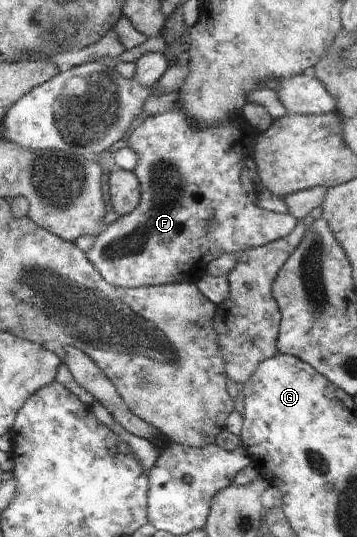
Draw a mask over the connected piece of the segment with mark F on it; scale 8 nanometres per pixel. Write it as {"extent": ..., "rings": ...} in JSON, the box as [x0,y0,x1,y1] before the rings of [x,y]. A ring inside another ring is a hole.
{"extent":[86,101,298,288],"rings":[[[175,101],[174,110],[163,114],[152,114],[143,116],[137,125],[130,131],[131,135],[128,140],[128,145],[140,157],[133,173],[137,176],[141,186],[141,199],[139,205],[130,213],[124,216],[119,216],[116,221],[107,226],[102,233],[95,239],[93,246],[86,252],[87,259],[91,265],[101,274],[107,283],[114,286],[124,288],[136,288],[143,286],[160,286],[165,284],[182,284],[189,282],[196,283],[200,277],[205,274],[205,268],[210,261],[217,259],[222,253],[237,252],[240,253],[244,249],[259,247],[265,245],[274,239],[279,239],[288,236],[296,226],[298,219],[295,219],[290,213],[282,214],[280,212],[272,212],[264,208],[258,207],[252,203],[251,199],[246,195],[242,188],[240,178],[241,170],[245,169],[245,160],[252,155],[252,145],[256,140],[259,132],[256,132],[241,115],[234,114],[230,117],[230,121],[222,126],[210,126],[207,130],[200,128],[196,129],[194,124],[191,124],[186,119],[186,114],[182,112],[182,106]],[[207,219],[213,219],[217,225],[213,227],[205,227],[204,223]]]}

